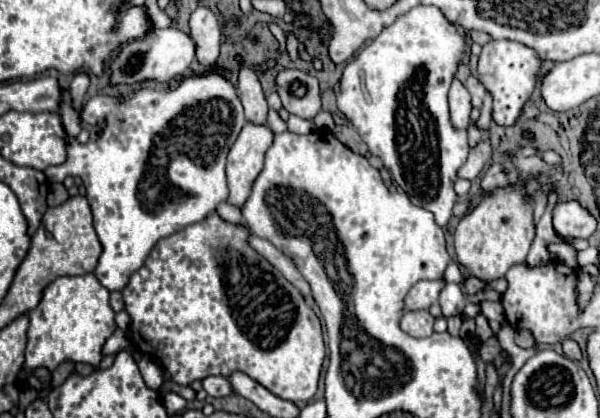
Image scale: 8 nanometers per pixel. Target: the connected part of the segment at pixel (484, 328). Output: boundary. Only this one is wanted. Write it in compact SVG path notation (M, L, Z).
M478 313L475 318L476 329L475 329L475 337L484 342L493 335L493 331L488 323L488 320L482 313Z

